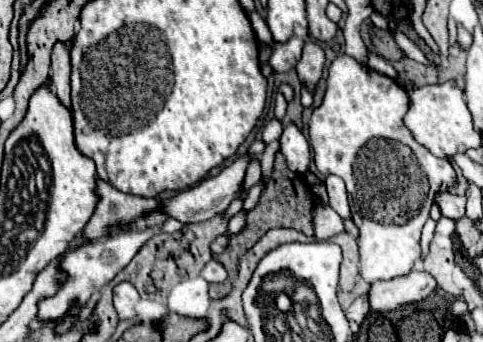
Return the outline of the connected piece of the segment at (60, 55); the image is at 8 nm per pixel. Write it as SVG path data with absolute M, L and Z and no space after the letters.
M56 44L52 50L52 90L56 92L62 106L70 110L70 56L66 44Z

